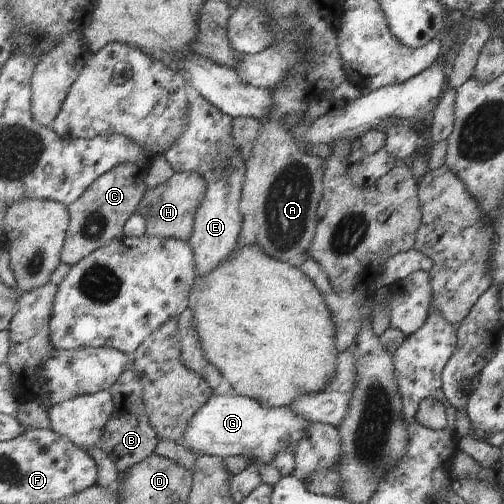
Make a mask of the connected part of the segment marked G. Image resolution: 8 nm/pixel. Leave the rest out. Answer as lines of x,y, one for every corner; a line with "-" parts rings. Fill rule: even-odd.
213,394
207,403
191,416
187,431
179,443
195,457
199,455
221,459
242,457
256,464
271,465
275,452
283,448
293,448
309,424
301,416
293,414
288,406
263,408
255,400
238,394
232,396

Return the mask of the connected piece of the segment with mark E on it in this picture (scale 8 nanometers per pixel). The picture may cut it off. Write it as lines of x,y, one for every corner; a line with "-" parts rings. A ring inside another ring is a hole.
199,95
187,108
187,125
183,136
179,136
164,155
175,171
197,172
199,176
207,176
207,200
203,200
203,208
195,212
195,236
187,240
193,250
193,266
197,276
209,274
213,268
230,259
231,252
238,246
242,230
243,218
239,204
246,164
235,145
233,126
234,119
231,116

